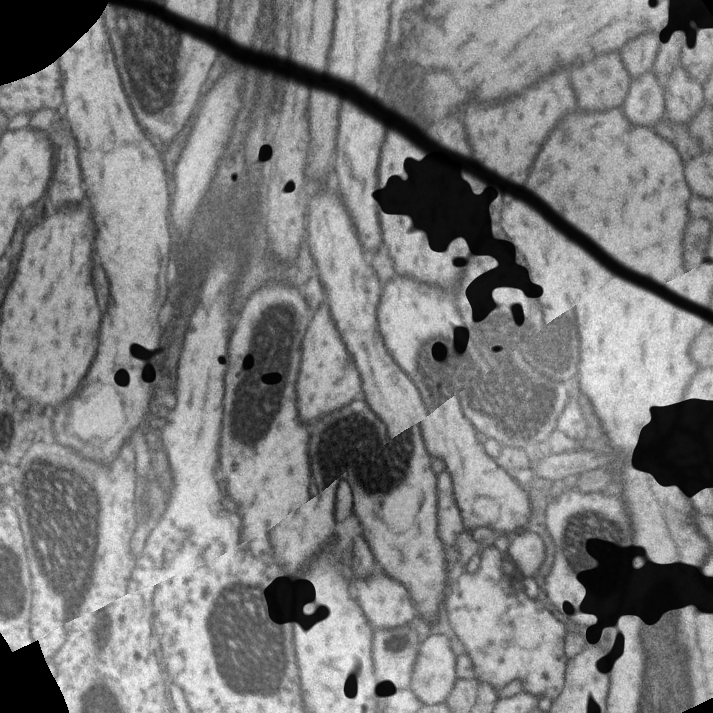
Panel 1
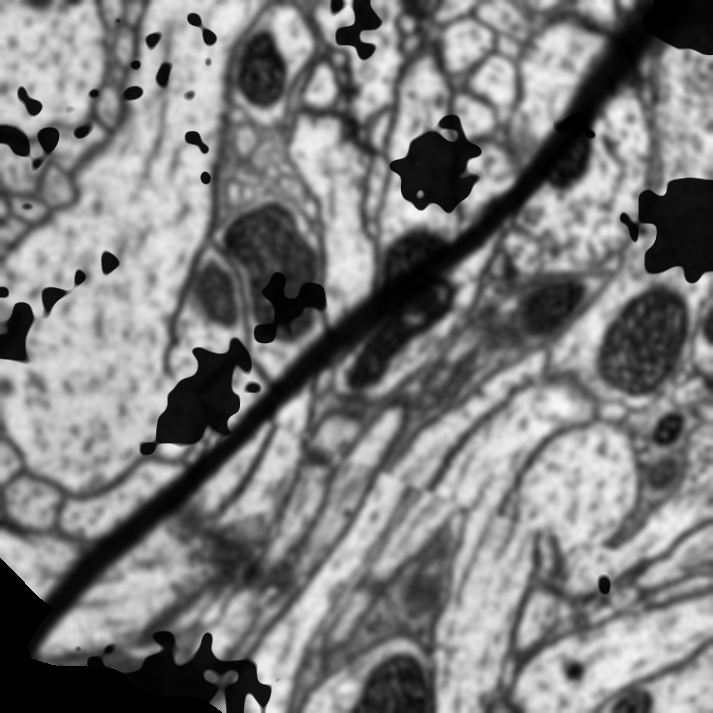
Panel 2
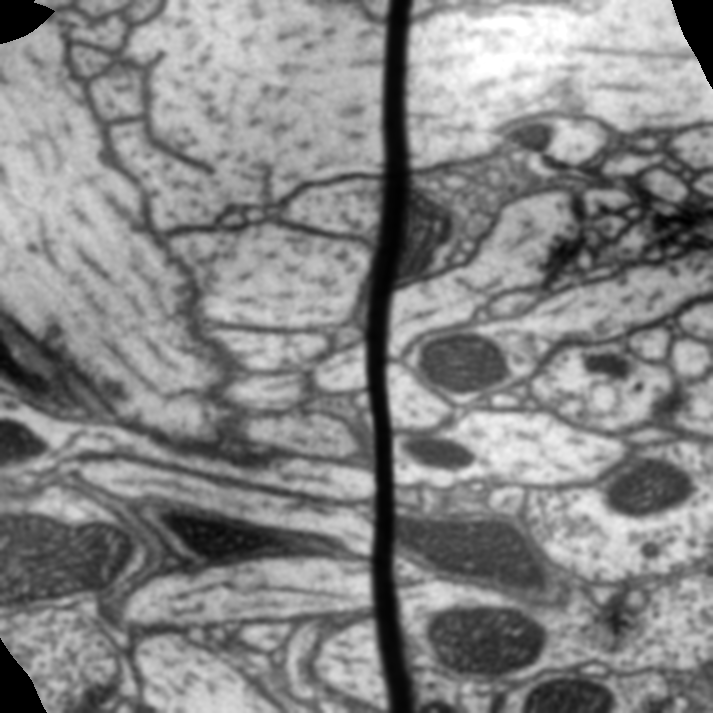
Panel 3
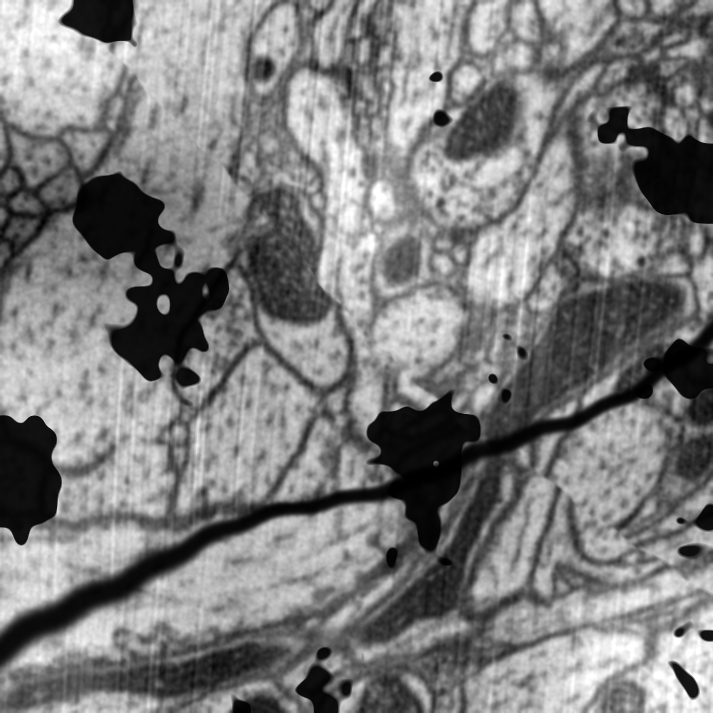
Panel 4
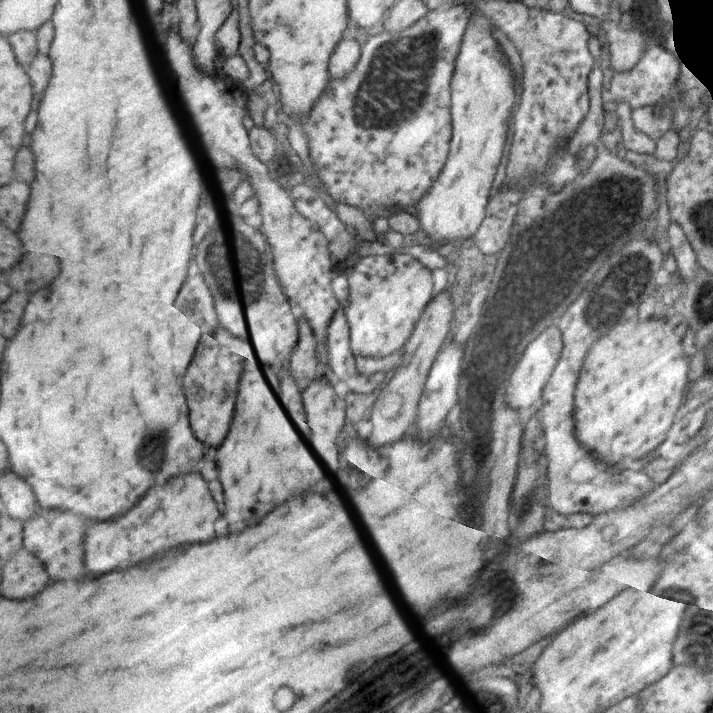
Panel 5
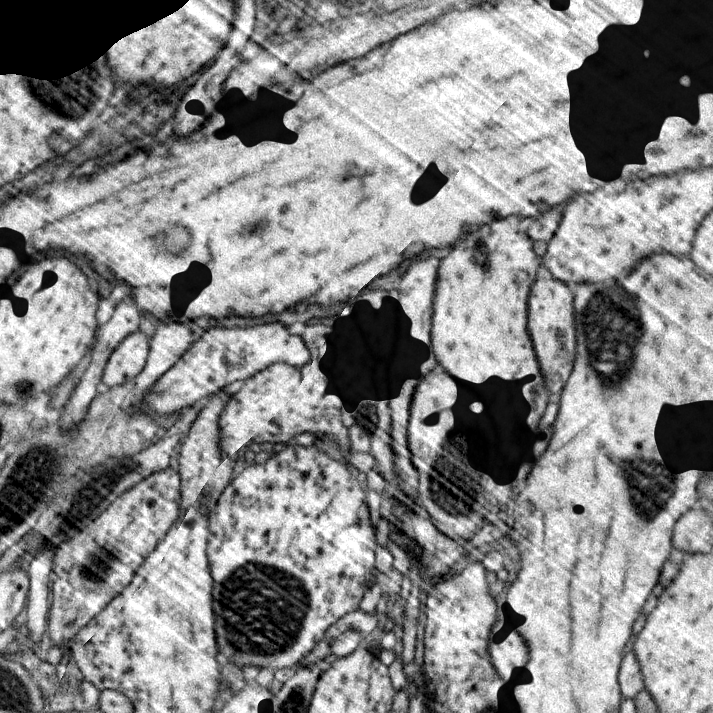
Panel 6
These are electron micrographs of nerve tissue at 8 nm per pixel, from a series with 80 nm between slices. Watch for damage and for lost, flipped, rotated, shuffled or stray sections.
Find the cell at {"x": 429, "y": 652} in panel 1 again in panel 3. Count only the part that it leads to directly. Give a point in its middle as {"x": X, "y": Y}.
{"x": 709, "y": 322}

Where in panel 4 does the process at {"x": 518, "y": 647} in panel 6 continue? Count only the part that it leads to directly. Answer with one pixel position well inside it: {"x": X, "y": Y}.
{"x": 279, "y": 44}

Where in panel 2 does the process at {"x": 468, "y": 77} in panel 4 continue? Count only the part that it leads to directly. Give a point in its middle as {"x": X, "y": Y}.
{"x": 474, "y": 121}

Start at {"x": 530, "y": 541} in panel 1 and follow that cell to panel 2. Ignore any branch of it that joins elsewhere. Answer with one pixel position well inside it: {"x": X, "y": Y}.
{"x": 323, "y": 90}

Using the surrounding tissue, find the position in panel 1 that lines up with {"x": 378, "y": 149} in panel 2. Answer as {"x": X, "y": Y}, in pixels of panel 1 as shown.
{"x": 455, "y": 542}

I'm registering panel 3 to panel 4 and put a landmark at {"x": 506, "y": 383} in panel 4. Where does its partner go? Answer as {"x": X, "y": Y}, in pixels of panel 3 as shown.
{"x": 406, "y": 507}

